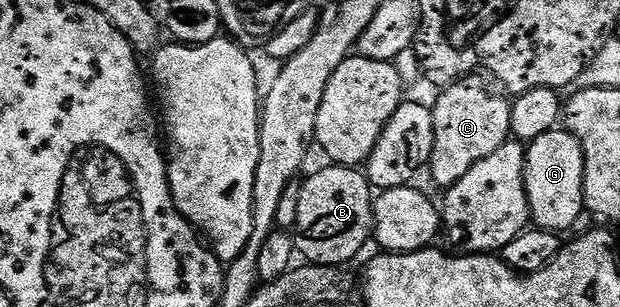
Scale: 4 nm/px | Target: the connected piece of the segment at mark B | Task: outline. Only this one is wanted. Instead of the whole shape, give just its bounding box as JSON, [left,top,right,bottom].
[295,164,374,266]

